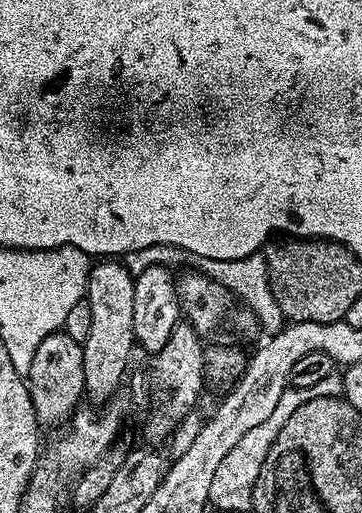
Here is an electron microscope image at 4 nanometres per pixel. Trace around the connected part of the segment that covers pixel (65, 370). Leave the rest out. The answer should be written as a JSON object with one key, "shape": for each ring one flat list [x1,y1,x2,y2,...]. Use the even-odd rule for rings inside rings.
{"shape":[[59,332,48,336,36,348,36,356,32,359,32,368,28,375,28,385,30,388,30,399,32,400,32,408,38,417,39,427,46,426,57,427,59,424,65,423,75,410,79,409,81,398,84,398,86,381,84,380,84,356,82,355,82,343,72,340,72,336,68,336,65,332]]}

